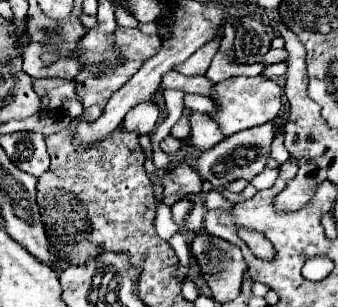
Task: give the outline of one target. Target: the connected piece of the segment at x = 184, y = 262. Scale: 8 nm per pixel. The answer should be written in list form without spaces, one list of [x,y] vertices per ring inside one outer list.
[[[179,232],[172,236],[172,238],[169,240],[169,244],[179,260],[179,267],[178,272],[176,272],[176,278],[178,278],[180,282],[184,282],[184,278],[188,276],[188,269],[191,265],[190,245],[184,236]]]

